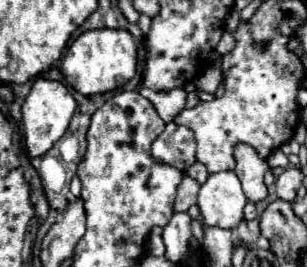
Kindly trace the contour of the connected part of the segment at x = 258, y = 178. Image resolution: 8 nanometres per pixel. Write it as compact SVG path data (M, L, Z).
M238 144L234 148L236 158L236 174L242 182L242 190L248 200L262 202L268 196L268 188L264 184L264 174L268 170L268 162L252 150L248 144Z

